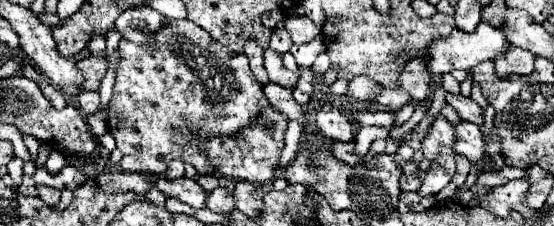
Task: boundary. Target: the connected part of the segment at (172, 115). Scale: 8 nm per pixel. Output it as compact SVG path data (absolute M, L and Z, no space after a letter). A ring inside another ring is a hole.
M168 20L168 26L164 26L164 30L160 34L156 34L156 46L158 50L156 52L150 52L150 50L144 50L144 46L136 46L134 42L128 42L128 40L122 40L120 42L120 62L118 62L118 68L116 68L116 78L114 78L114 94L112 94L112 100L110 100L110 106L108 106L108 132L114 136L116 140L116 146L118 150L122 152L122 170L126 172L132 172L132 170L166 170L168 162L170 160L184 160L188 164L192 164L198 174L214 174L216 166L212 166L212 162L208 160L208 152L206 148L202 146L202 142L208 142L212 136L234 136L238 132L242 132L244 128L248 128L256 118L258 118L258 112L264 110L264 106L268 106L268 98L264 96L262 92L262 84L254 78L250 66L248 66L248 58L244 54L238 54L238 52L232 52L230 48L222 46L220 42L216 42L204 28L196 26L194 22L190 20ZM178 130L184 138L186 138L186 144L180 146L172 140L172 132Z

